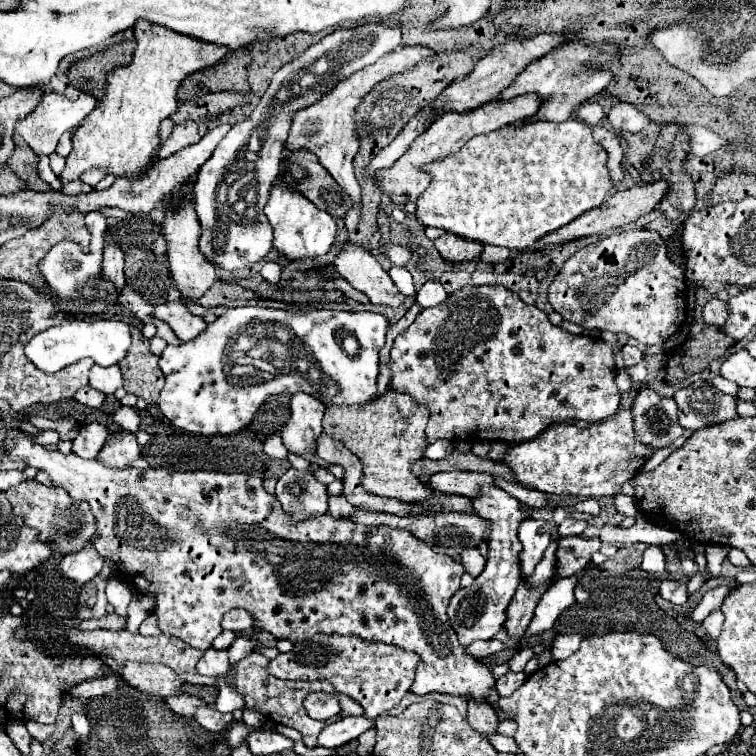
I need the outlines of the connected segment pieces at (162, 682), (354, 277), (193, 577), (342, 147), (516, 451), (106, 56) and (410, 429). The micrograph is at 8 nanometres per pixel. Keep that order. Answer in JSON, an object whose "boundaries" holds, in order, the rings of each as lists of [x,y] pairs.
{"boundaries":[[[[127,662],[123,668],[123,678],[137,690],[153,694],[157,698],[167,698],[171,694],[181,694],[181,680],[171,672],[171,668],[161,664]]],[[[347,244],[345,250],[335,258],[337,272],[355,288],[361,290],[373,304],[401,306],[405,304],[405,294],[397,290],[389,272],[363,248]]],[[[9,428],[3,436],[5,440],[13,442],[11,450],[5,450],[5,454],[13,460],[23,460],[27,466],[39,468],[43,472],[47,472],[47,476],[51,478],[51,484],[57,488],[65,488],[69,492],[69,496],[73,500],[85,500],[89,502],[91,510],[95,512],[97,518],[97,530],[93,534],[93,546],[99,552],[99,556],[113,560],[115,568],[117,568],[117,576],[121,580],[125,580],[137,594],[151,594],[155,598],[155,614],[159,620],[159,628],[163,634],[171,634],[187,644],[191,644],[193,648],[199,650],[207,650],[211,648],[213,640],[219,636],[221,632],[221,620],[223,616],[233,610],[233,608],[243,608],[249,610],[255,616],[255,626],[269,630],[271,634],[275,634],[277,638],[287,638],[291,642],[303,642],[303,640],[311,640],[317,632],[325,632],[325,634],[357,634],[365,640],[381,640],[387,644],[395,644],[403,650],[413,650],[421,656],[421,664],[417,666],[417,676],[415,682],[411,686],[411,692],[415,694],[429,694],[429,692],[445,692],[451,696],[465,696],[469,700],[487,700],[487,704],[495,706],[497,710],[497,718],[499,720],[513,720],[513,716],[507,716],[507,712],[503,712],[499,708],[499,692],[495,688],[495,676],[493,672],[479,664],[473,656],[469,656],[465,652],[465,648],[457,642],[457,634],[451,628],[449,620],[447,620],[447,604],[451,600],[451,596],[459,590],[459,582],[461,576],[465,574],[463,564],[455,562],[451,556],[447,554],[439,554],[435,552],[431,546],[427,546],[427,542],[415,540],[415,536],[411,536],[409,532],[403,530],[395,530],[395,528],[387,528],[387,526],[363,526],[363,524],[355,524],[353,520],[333,520],[329,514],[319,516],[319,518],[311,518],[307,522],[289,522],[289,516],[283,512],[279,500],[269,494],[263,488],[263,478],[253,476],[253,474],[225,474],[225,472],[213,471],[180,471],[169,470],[169,468],[155,468],[155,470],[139,470],[139,468],[125,468],[125,470],[111,470],[105,468],[103,464],[99,464],[97,460],[87,460],[77,456],[75,452],[71,454],[61,454],[59,450],[47,450],[45,446],[37,444],[37,440],[19,430],[19,428]]],[[[407,46],[403,50],[395,50],[383,58],[379,58],[375,64],[353,72],[349,78],[341,80],[327,96],[323,96],[319,102],[299,110],[293,114],[293,126],[289,130],[289,140],[285,144],[287,150],[299,150],[299,148],[307,148],[311,150],[319,162],[323,164],[323,168],[337,180],[339,186],[343,186],[343,190],[349,194],[353,206],[349,208],[349,212],[343,216],[343,222],[347,226],[349,232],[357,230],[361,218],[363,218],[363,204],[361,204],[361,188],[359,182],[353,174],[353,156],[359,150],[359,140],[355,134],[355,108],[359,106],[361,98],[381,80],[407,72],[411,70],[417,62],[427,58],[427,48],[423,46]]],[[[631,410],[579,428],[575,422],[553,424],[537,438],[509,448],[505,464],[527,488],[547,494],[573,494],[581,498],[615,496],[619,486],[631,480],[651,458],[653,450],[635,440]]],[[[135,40],[121,42],[117,46],[109,46],[99,54],[93,54],[89,58],[75,62],[69,68],[69,82],[77,90],[91,94],[95,100],[103,100],[107,74],[117,66],[127,66],[135,52],[133,48],[135,48]]],[[[387,388],[385,394],[367,404],[327,406],[323,430],[331,438],[343,442],[361,460],[361,484],[367,492],[407,502],[421,502],[429,492],[411,472],[411,464],[421,460],[429,446],[425,436],[427,420],[429,412],[425,404],[415,404],[411,396],[395,392],[395,388]]]]}

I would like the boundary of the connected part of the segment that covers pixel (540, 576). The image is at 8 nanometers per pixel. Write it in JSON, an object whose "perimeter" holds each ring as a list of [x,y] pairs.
{"perimeter":[[[551,542],[543,560],[539,562],[539,566],[531,574],[531,578],[527,578],[527,582],[531,586],[547,586],[553,580],[553,576],[555,576],[555,550],[557,550],[557,542]]]}

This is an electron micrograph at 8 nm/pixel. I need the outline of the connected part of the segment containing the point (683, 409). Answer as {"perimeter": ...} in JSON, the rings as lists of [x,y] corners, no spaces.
{"perimeter":[[[705,380],[677,390],[673,398],[679,406],[679,424],[689,430],[723,424],[737,416],[737,396],[723,394]]]}

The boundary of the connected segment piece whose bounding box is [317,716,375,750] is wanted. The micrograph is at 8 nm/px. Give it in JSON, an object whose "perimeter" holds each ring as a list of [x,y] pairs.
{"perimeter":[[[349,716],[349,718],[339,718],[335,722],[329,722],[323,732],[319,734],[317,746],[325,746],[331,750],[337,750],[343,744],[349,744],[355,740],[359,734],[369,730],[375,724],[375,720],[369,720],[365,716]]]}

